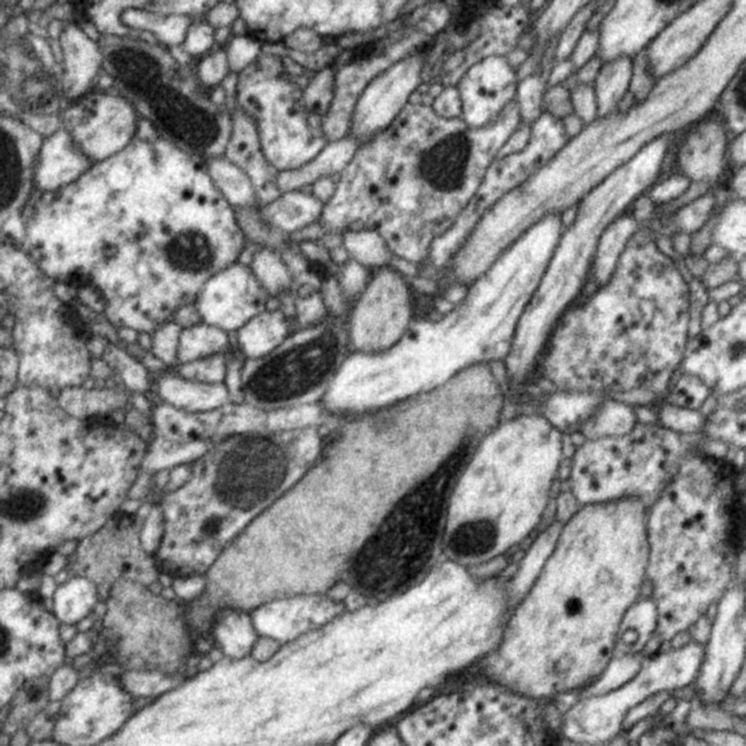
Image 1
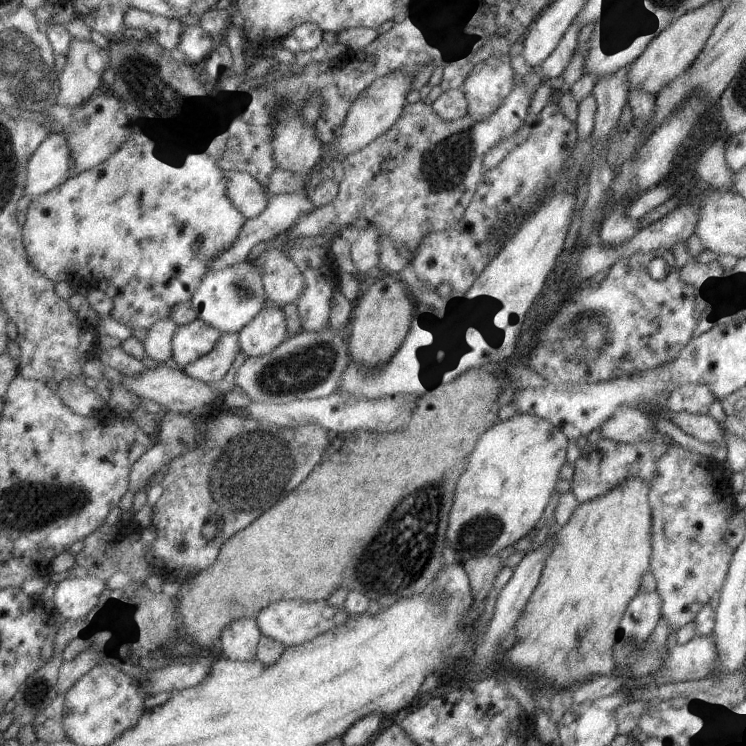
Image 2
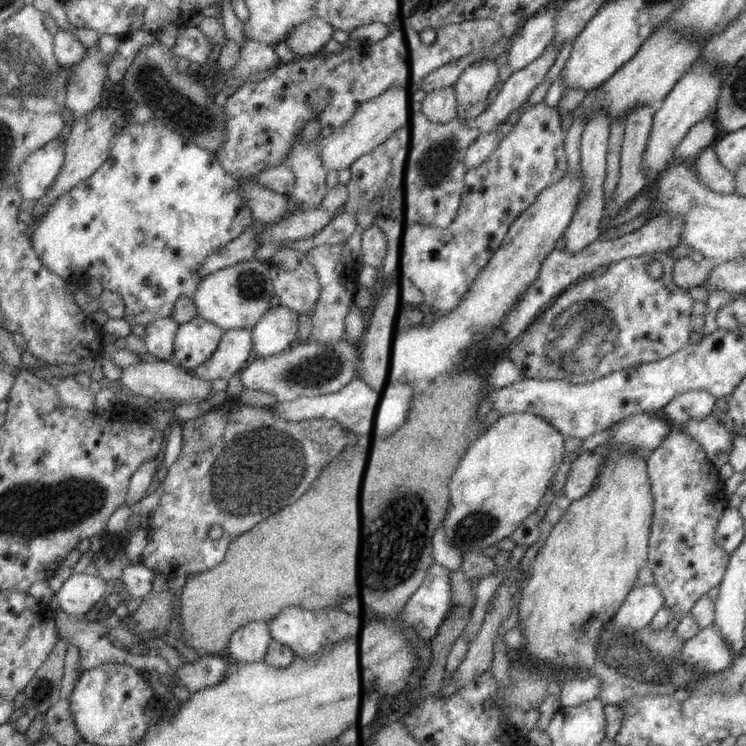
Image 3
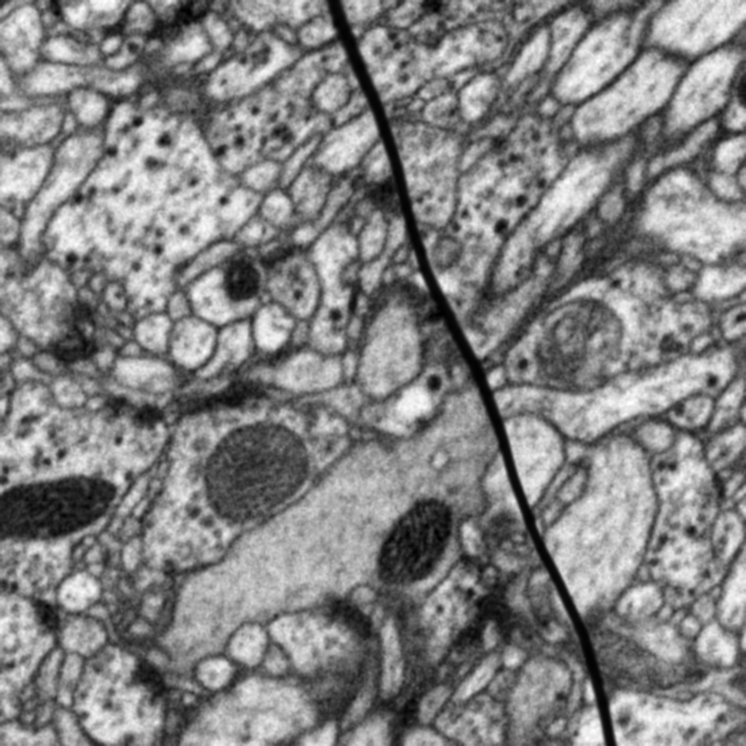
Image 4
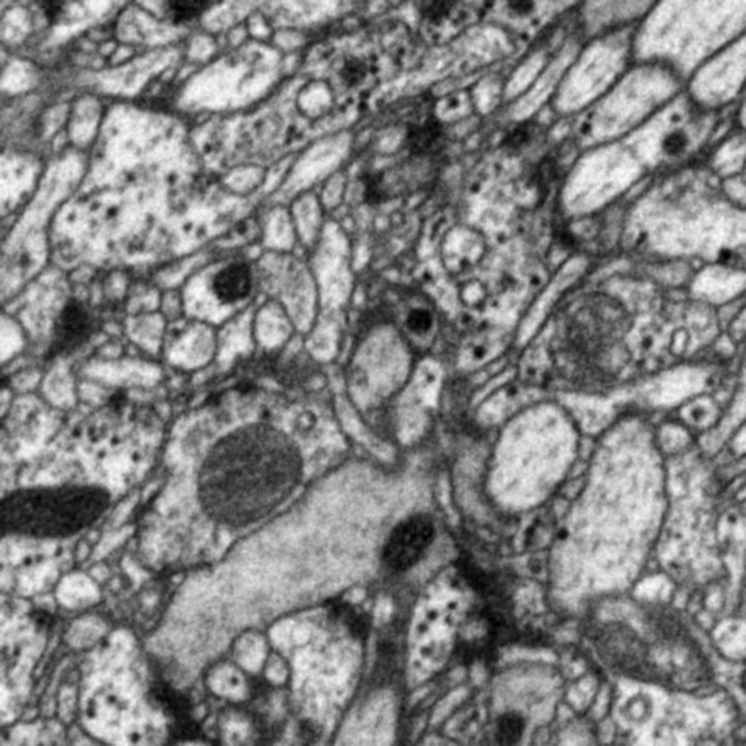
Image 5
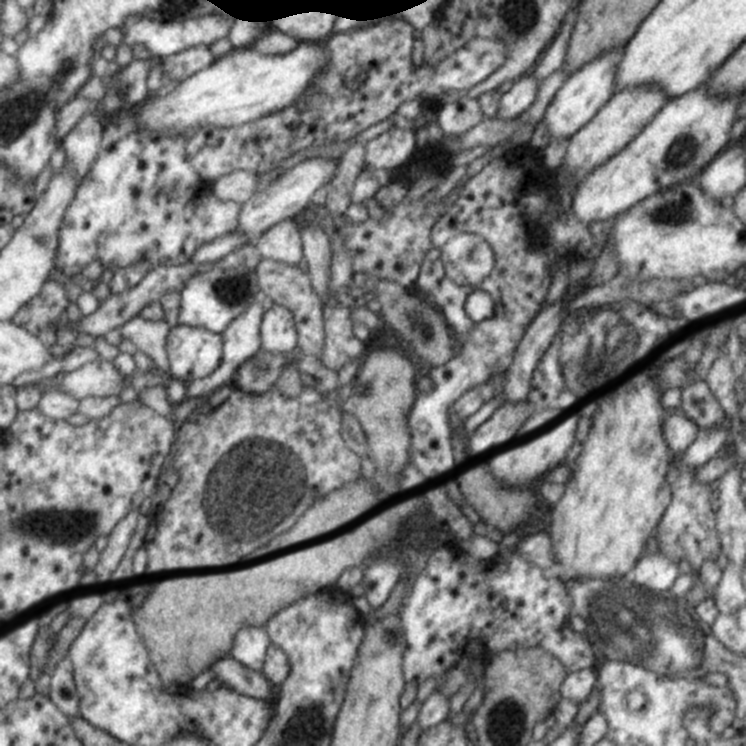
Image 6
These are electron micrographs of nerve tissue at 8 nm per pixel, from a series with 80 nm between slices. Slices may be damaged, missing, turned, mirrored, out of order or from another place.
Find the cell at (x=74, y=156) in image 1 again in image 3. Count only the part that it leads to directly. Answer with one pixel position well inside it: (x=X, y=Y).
(x=35, y=172)

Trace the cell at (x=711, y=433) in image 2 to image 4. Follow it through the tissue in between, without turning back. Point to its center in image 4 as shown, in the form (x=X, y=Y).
(x=721, y=450)

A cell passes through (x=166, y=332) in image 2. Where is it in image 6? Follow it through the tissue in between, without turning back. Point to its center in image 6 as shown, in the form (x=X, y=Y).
(x=150, y=338)

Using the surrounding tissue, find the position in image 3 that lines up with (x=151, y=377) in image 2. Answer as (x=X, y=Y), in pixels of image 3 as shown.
(x=157, y=377)

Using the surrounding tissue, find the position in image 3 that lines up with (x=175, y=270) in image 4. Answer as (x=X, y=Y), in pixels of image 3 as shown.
(x=178, y=272)

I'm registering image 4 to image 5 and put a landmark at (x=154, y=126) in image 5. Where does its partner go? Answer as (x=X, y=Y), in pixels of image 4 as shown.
(x=161, y=123)

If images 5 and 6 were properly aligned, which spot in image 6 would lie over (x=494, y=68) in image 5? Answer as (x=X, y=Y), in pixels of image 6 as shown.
(x=497, y=75)

